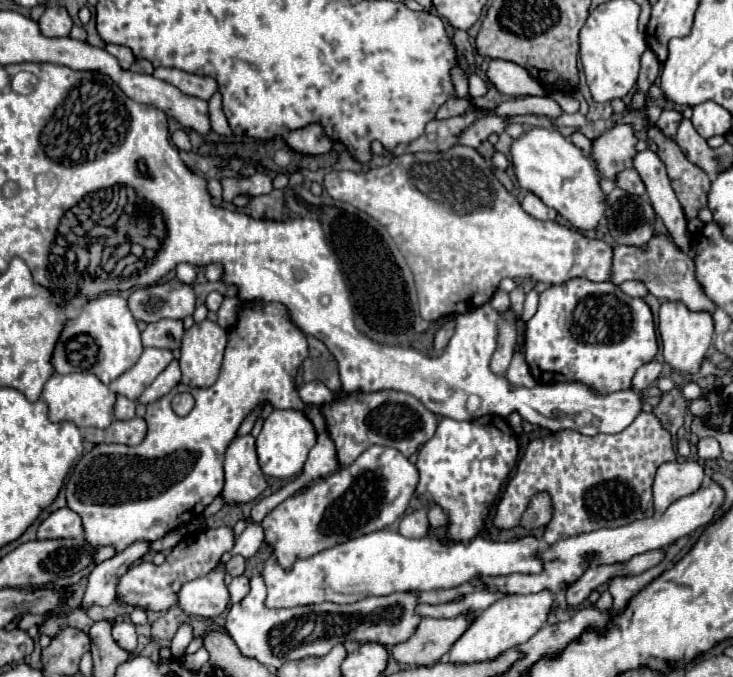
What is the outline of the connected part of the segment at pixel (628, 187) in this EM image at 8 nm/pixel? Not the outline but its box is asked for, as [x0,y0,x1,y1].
[616,167,644,195]

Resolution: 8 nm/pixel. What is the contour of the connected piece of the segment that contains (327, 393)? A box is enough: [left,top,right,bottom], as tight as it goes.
[298,381,332,405]

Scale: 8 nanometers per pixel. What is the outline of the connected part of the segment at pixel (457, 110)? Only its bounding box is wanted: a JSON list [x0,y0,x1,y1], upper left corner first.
[436,97,474,117]

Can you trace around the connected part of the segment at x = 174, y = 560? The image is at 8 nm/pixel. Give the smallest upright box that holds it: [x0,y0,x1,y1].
[118,527,234,611]

